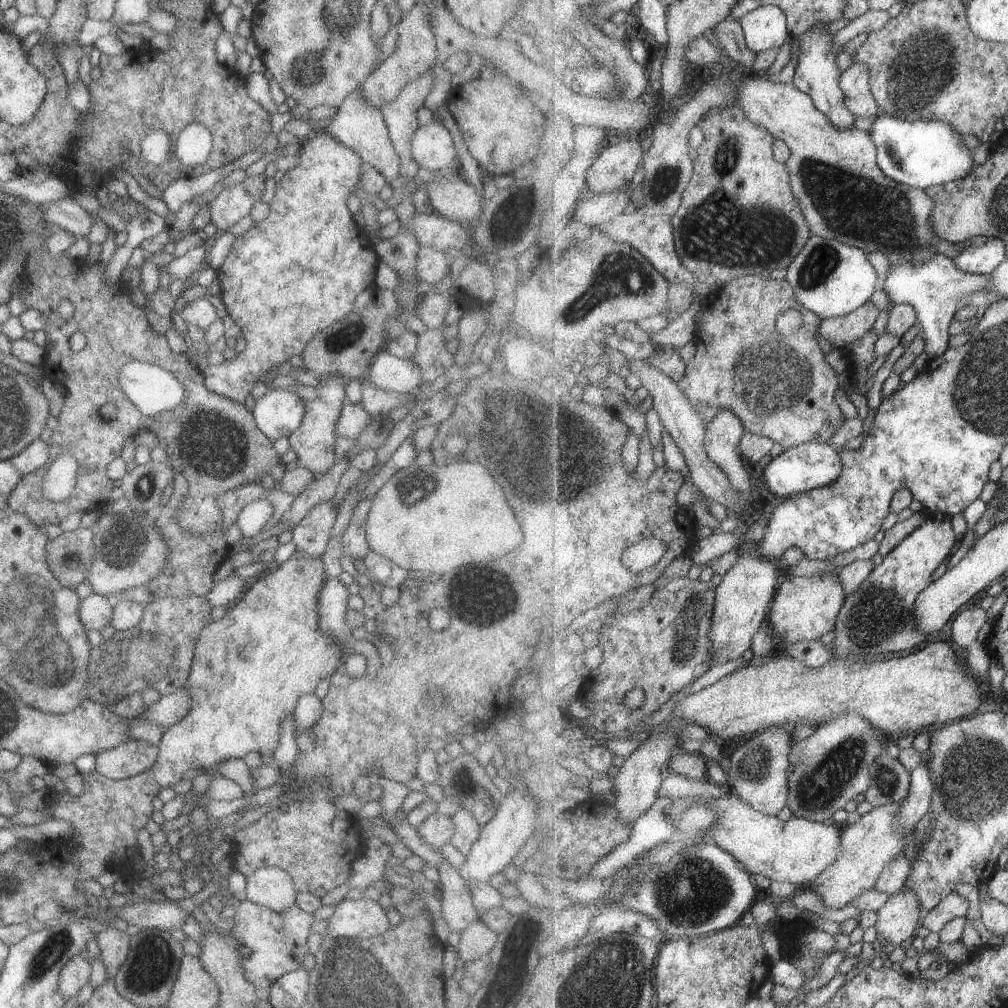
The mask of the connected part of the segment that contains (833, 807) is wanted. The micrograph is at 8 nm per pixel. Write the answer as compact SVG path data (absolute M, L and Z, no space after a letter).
M845 713L829 722L816 727L816 731L805 740L797 741L790 752L790 770L788 779L788 808L795 817L809 819L822 823L832 820L837 810L845 808L855 796L865 794L873 783L871 769L874 762L886 753L886 744L875 734L875 727L863 715Z

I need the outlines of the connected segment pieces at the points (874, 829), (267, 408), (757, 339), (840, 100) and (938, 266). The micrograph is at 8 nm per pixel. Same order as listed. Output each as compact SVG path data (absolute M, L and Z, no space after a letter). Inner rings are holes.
M891 803L874 808L843 831L842 856L827 867L809 887L820 897L825 910L845 908L866 891L875 889L878 878L885 868L888 868L899 855L906 854L912 849L906 844L906 839L893 830L894 818L901 805L901 803Z
M267 389L250 408L255 426L270 441L288 437L302 421L304 404L293 391Z
M747 275L736 278L723 286L721 294L713 300L713 304L709 306L709 312L707 312L707 314L709 314L711 318L715 318L715 320L713 320L713 322L711 322L711 320L705 322L703 332L697 334L694 338L693 341L697 342L699 350L697 354L687 362L686 375L678 383L682 388L682 391L689 397L691 404L701 413L701 416L707 422L711 422L721 409L732 410L736 415L739 415L739 418L743 421L747 431L773 439L783 446L784 449L790 449L791 447L796 447L805 443L829 443L829 440L837 434L837 430L843 426L843 422L846 420L843 412L841 412L841 408L839 408L839 404L837 404L837 400L835 400L840 378L838 377L838 374L835 373L835 370L827 364L825 353L823 353L821 346L819 346L819 342L817 342L817 330L819 330L823 319L812 310L805 308L805 306L798 301L794 287L791 286L791 283L786 278L780 281L772 280L768 277L764 278L762 275ZM792 308L796 308L804 314L804 325L796 335L786 337L778 333L776 322L778 316L784 310L791 310Z
M816 24L799 37L800 53L793 85L811 95L815 106L823 111L840 129L854 126L857 117L846 105L843 89L840 85L841 67L837 64L838 52L835 50L834 36L827 30L827 25Z
M937 253L931 257L922 267L906 265L891 265L889 276L880 285L884 288L897 306L909 304L917 311L918 322L922 324L921 335L926 338L926 354L929 358L943 356L949 348L949 326L957 310L972 306L976 310L976 318L990 309L990 306L999 302L1004 297L999 291L990 291L991 275L973 274L961 270L951 257L943 253Z

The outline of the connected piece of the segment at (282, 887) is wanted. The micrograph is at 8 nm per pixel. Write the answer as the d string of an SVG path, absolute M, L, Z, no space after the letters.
M261 867L245 878L245 896L249 902L276 913L294 904L296 890L292 878L277 867Z

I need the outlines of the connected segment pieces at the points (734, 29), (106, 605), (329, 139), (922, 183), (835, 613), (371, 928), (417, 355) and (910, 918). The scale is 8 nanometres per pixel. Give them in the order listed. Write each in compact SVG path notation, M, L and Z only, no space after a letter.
M735 18L723 21L718 24L714 33L726 55L745 66L754 65L758 53L752 51L746 43L744 28L740 21Z
M95 593L78 602L77 616L85 630L100 630L110 624L113 599Z
M317 130L317 134L313 138L309 138L300 142L297 156L299 156L299 164L293 169L286 170L283 176L274 184L274 196L268 204L269 212L263 220L253 222L249 230L240 236L235 237L230 250L223 259L223 263L215 270L215 276L220 284L220 296L226 308L228 322L234 323L241 329L242 337L245 340L244 349L237 353L231 360L225 361L218 365L208 365L201 372L204 377L204 385L207 391L229 398L229 400L238 402L246 401L247 395L251 392L253 384L257 381L259 376L267 374L270 368L274 368L277 364L287 362L293 355L299 355L306 345L306 342L322 328L341 321L352 310L354 305L354 298L367 287L372 286L374 281L374 272L376 269L376 262L378 256L372 250L372 245L367 230L362 227L355 226L352 214L347 210L346 198L354 193L354 189L358 187L357 182L361 173L360 156L350 148L343 146L338 140L335 140L331 135Z
M880 112L869 133L878 148L878 165L886 176L916 189L927 190L935 185L962 181L977 166L962 134L944 120L908 121Z
M838 572L812 577L787 577L775 593L767 628L789 643L816 641L827 632L834 632L846 595Z
M365 897L358 900L343 898L335 905L321 934L336 939L372 937L389 927L385 913L377 901Z
M426 329L416 336L416 347L410 359L419 367L423 381L433 382L454 363L445 343L441 329Z
M907 889L892 895L890 901L878 910L879 920L875 930L880 942L901 946L913 938L921 922L921 903L914 890Z

